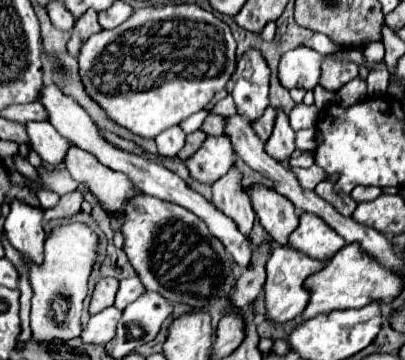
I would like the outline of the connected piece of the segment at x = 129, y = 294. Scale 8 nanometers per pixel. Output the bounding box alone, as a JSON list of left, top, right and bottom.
[114,275,146,309]

